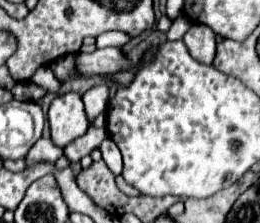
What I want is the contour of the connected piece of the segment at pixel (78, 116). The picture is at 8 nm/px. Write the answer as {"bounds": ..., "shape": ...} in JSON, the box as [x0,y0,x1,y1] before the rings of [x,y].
{"bounds":[47,93,89,147],"shape":[[[79,93],[57,95],[47,111],[47,121],[51,127],[51,139],[55,139],[55,145],[59,147],[65,147],[73,139],[85,135],[89,121],[83,109],[81,95]]]}

